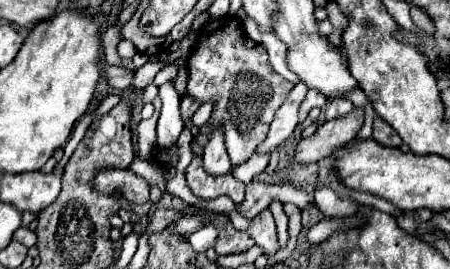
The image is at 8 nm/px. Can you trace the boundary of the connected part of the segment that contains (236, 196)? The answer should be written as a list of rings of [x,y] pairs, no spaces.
[[[196,154],[190,162],[190,166],[186,168],[184,176],[186,176],[186,182],[192,190],[192,194],[202,200],[214,200],[218,196],[228,196],[236,204],[240,204],[244,200],[244,182],[236,180],[230,172],[222,174],[222,176],[208,174],[202,166],[202,158]]]

